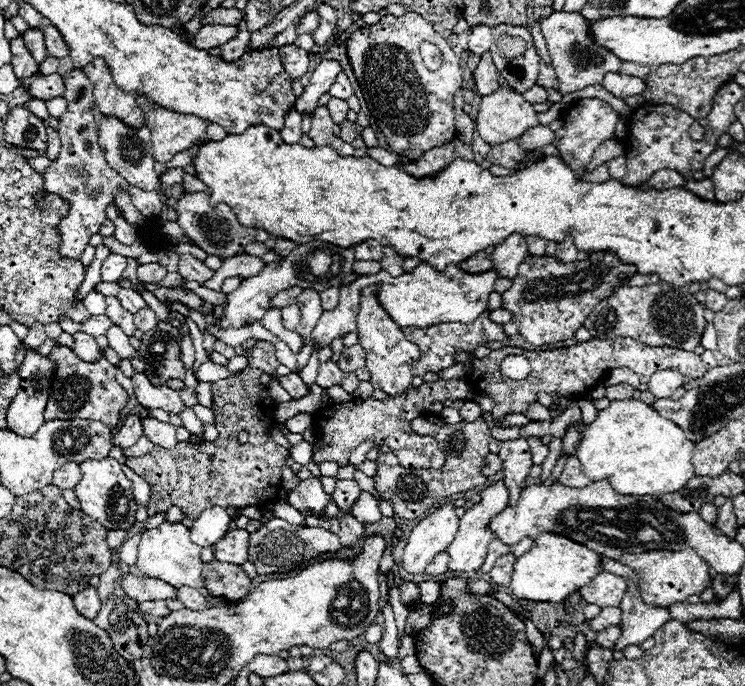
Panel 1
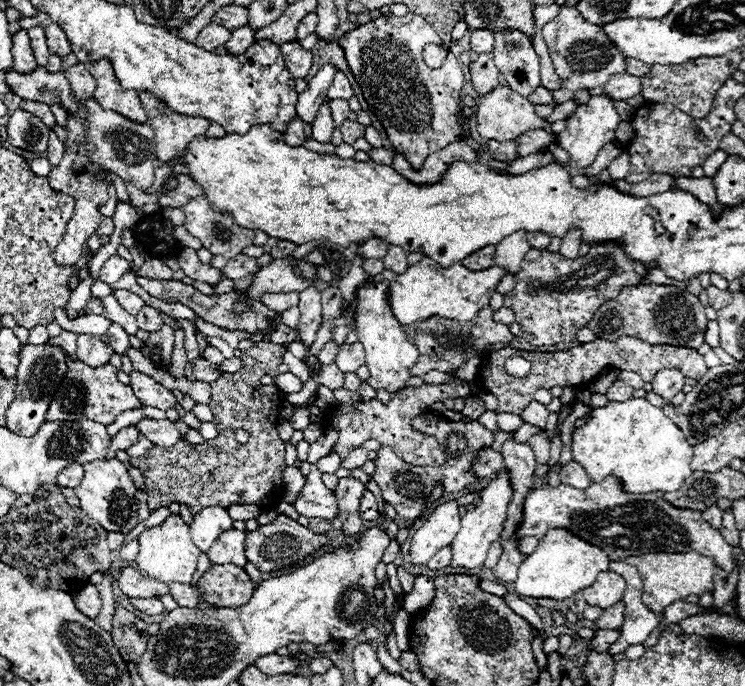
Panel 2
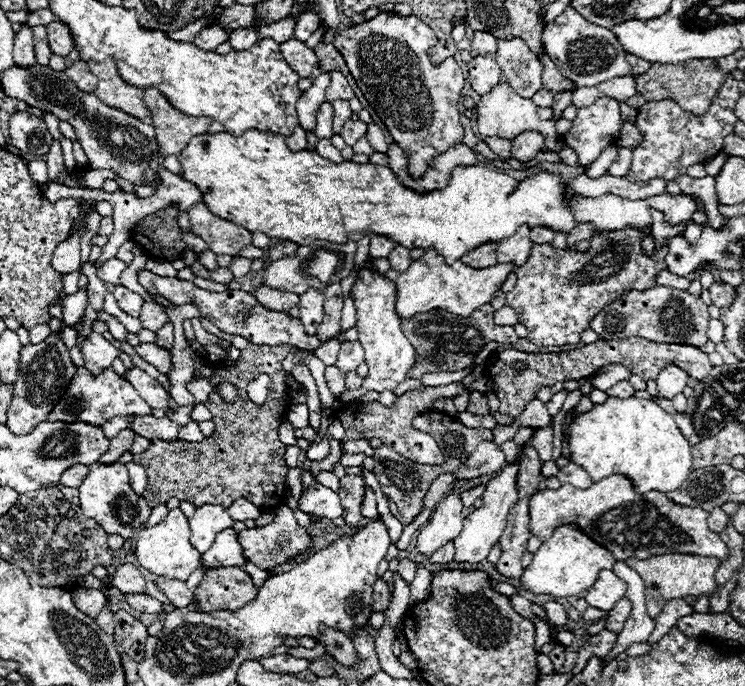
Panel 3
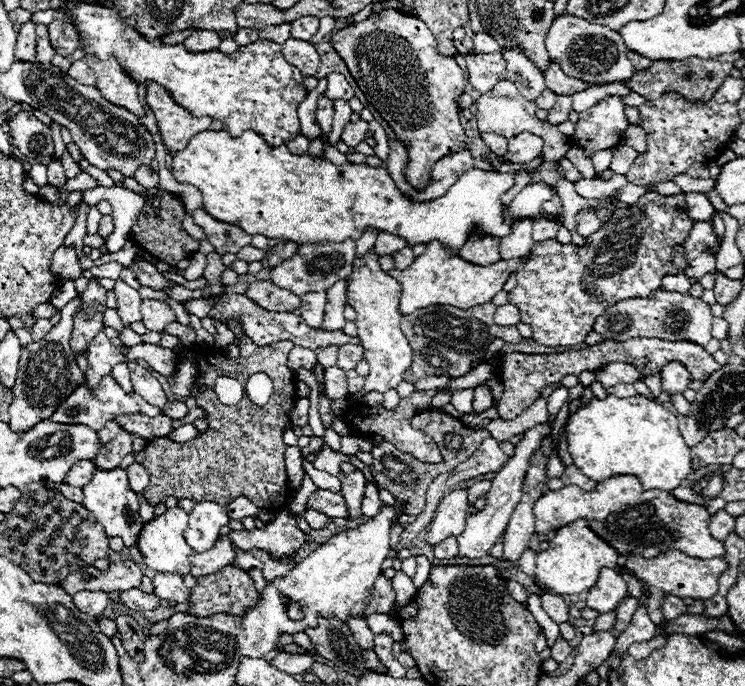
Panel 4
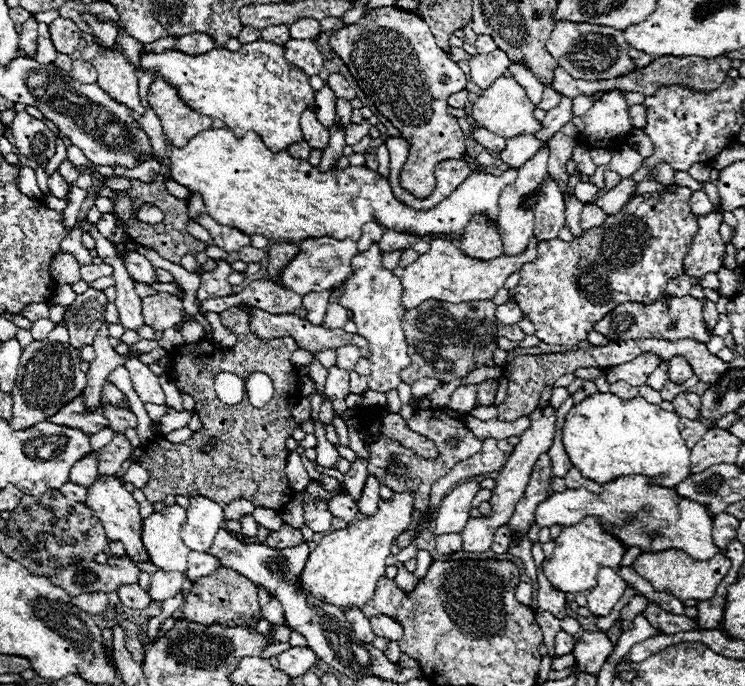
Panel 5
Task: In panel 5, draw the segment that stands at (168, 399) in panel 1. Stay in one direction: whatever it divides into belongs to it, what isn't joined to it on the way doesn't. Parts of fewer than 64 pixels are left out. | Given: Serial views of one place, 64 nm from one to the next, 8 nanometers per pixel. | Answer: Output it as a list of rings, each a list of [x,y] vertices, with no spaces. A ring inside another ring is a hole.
[[[132,358],[124,366],[128,368],[134,390],[140,396],[142,402],[164,404],[164,392],[162,392],[160,384],[158,384],[158,376],[154,376],[146,364],[142,364],[138,358]]]

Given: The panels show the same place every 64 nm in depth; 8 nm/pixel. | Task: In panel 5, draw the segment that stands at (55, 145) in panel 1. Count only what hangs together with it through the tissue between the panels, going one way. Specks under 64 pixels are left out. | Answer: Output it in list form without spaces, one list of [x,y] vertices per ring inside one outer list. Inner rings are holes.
[[[58,170],[48,178],[48,188],[50,188],[52,196],[56,196],[56,198],[66,198],[66,200],[68,200],[68,196],[66,196],[68,184],[66,184],[66,180],[60,176]]]

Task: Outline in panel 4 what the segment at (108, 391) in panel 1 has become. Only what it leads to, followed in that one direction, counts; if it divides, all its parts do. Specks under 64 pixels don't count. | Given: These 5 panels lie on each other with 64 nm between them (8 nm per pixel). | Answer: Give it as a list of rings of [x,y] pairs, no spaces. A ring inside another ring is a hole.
[[[106,374],[100,384],[96,388],[90,388],[86,382],[82,382],[58,408],[56,412],[50,416],[52,422],[64,422],[64,424],[84,424],[92,430],[102,430],[104,424],[108,420],[112,420],[114,416],[120,414],[144,414],[150,418],[162,416],[162,410],[156,406],[150,406],[148,402],[144,402],[136,392],[124,392],[122,386],[112,378],[112,374]]]

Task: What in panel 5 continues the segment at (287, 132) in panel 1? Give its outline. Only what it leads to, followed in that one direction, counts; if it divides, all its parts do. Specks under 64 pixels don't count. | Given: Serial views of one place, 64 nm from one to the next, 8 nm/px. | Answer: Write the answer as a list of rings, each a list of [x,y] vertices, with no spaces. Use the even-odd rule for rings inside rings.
[[[300,140],[300,142],[294,142],[288,146],[288,152],[294,156],[294,158],[310,158],[310,146],[306,140]]]

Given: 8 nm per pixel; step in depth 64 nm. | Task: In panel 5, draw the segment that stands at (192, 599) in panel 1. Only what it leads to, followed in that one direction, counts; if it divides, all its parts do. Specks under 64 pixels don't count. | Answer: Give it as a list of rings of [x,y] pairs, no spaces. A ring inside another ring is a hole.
[[[158,570],[150,576],[150,598],[164,602],[168,598],[174,598],[180,590],[182,590],[182,582],[184,582],[184,574],[182,572],[164,572]]]

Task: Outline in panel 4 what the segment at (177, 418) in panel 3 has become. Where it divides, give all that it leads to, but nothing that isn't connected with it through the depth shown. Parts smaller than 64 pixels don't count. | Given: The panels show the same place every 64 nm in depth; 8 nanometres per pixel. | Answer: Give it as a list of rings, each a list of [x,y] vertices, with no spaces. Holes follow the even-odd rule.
[[[168,402],[168,404],[164,406],[164,414],[166,414],[168,418],[182,418],[186,412],[188,412],[188,406],[182,404],[182,402]]]

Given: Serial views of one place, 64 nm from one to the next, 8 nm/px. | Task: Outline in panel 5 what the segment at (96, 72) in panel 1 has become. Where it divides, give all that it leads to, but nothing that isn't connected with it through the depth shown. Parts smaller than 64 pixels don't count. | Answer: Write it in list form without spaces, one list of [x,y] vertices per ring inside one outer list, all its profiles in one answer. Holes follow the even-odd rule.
[[[88,44],[82,50],[82,58],[90,62],[98,72],[98,86],[108,92],[108,96],[136,114],[144,114],[138,98],[138,76],[136,68],[118,50],[102,52],[100,46]]]

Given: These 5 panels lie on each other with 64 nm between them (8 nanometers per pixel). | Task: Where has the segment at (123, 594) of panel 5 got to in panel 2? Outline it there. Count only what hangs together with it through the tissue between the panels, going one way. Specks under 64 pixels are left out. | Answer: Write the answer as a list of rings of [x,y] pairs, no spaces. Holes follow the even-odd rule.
[[[134,598],[132,604],[134,604],[136,610],[140,610],[140,612],[144,612],[148,616],[156,616],[156,614],[164,614],[166,612],[166,608],[162,606],[162,602],[158,598],[144,598],[144,600],[142,598]]]

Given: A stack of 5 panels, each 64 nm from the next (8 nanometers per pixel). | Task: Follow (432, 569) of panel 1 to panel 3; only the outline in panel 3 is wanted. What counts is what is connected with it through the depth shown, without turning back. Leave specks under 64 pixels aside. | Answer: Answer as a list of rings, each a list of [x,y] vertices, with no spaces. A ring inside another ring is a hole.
[[[448,542],[440,550],[436,550],[436,554],[430,556],[430,562],[434,562],[434,564],[448,564],[452,560],[454,560],[454,544],[452,542]]]

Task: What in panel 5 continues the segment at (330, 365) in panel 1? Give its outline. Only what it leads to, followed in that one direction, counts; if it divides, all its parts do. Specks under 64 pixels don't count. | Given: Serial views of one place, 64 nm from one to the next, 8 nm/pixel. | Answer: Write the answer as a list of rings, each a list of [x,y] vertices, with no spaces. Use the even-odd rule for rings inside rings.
[[[336,366],[328,368],[328,378],[326,378],[326,398],[338,400],[346,398],[348,392],[348,370],[340,370]]]

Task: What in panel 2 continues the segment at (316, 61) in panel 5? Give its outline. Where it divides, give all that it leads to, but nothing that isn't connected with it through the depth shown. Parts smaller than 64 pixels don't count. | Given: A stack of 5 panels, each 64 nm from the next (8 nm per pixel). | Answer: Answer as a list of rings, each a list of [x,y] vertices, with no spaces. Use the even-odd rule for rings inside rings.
[[[286,42],[280,46],[282,56],[284,56],[284,64],[288,68],[288,72],[294,78],[304,78],[310,68],[312,68],[312,54],[310,50],[304,50],[298,42]]]

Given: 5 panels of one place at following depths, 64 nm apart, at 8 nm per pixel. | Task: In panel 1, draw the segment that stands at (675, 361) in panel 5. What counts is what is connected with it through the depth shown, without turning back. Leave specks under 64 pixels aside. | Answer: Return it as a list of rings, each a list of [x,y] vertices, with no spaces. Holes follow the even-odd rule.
[[[658,370],[648,382],[648,390],[656,398],[670,398],[678,386],[684,384],[684,376],[676,370]]]

